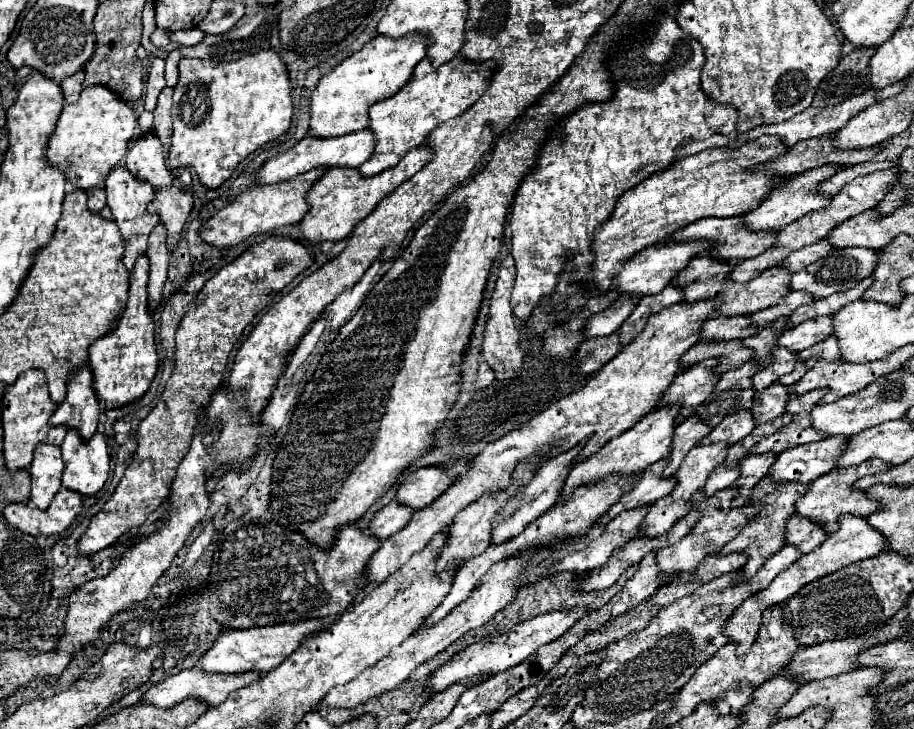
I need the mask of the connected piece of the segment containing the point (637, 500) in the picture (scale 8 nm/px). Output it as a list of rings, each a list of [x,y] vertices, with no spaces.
[[[668,458],[656,462],[654,466],[648,466],[642,472],[642,480],[636,484],[636,488],[626,492],[622,496],[622,500],[618,500],[618,504],[612,506],[600,520],[610,522],[612,518],[616,518],[624,510],[632,510],[632,508],[640,508],[644,504],[652,504],[652,502],[660,500],[662,496],[666,496],[668,492],[672,492],[674,486],[676,486],[676,478],[672,478],[672,476],[664,478],[662,476],[666,466],[668,466]]]

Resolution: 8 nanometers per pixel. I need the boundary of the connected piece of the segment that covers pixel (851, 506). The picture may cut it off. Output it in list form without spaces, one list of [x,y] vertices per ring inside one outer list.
[[[868,460],[860,466],[850,466],[850,468],[836,468],[824,476],[820,476],[818,480],[814,480],[808,488],[808,492],[798,500],[796,504],[796,514],[800,516],[806,516],[810,520],[816,520],[820,524],[824,524],[824,530],[826,532],[834,532],[836,528],[840,528],[838,524],[838,518],[842,514],[854,514],[854,516],[870,516],[872,512],[880,510],[880,504],[876,500],[870,500],[866,496],[864,490],[854,490],[852,484],[856,480],[860,480],[862,476],[866,474],[880,474],[880,472],[886,472],[888,468],[892,468],[892,464],[884,462],[884,460]]]

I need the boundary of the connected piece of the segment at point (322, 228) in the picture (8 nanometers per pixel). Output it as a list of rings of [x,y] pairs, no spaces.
[[[422,144],[420,148],[408,152],[392,170],[384,170],[376,176],[362,176],[358,172],[358,168],[332,168],[332,170],[328,170],[312,186],[312,190],[306,196],[306,200],[312,208],[300,222],[300,230],[302,230],[304,238],[312,244],[326,242],[326,240],[330,240],[330,242],[344,240],[346,236],[350,236],[350,232],[356,228],[356,224],[360,224],[366,216],[370,216],[370,212],[374,212],[374,208],[378,206],[378,202],[382,198],[386,198],[400,184],[404,184],[408,178],[412,178],[424,164],[430,162],[430,158],[432,158],[432,148]]]

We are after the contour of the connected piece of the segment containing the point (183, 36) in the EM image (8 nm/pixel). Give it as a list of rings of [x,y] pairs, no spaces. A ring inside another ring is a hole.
[[[192,28],[192,30],[184,30],[184,32],[172,32],[170,40],[178,42],[178,44],[184,44],[184,46],[196,46],[204,40],[204,36],[198,28]]]

